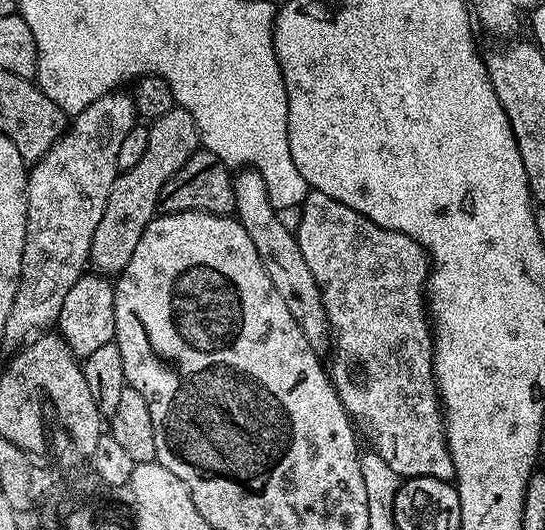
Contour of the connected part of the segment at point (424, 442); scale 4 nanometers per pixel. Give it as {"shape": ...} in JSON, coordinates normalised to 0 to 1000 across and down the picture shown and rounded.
{"shape":[[[574,358],[563,360],[561,377],[550,387],[547,404],[543,443],[550,479],[558,479],[558,494],[565,494],[565,509],[572,509],[572,525],[580,525],[594,570],[598,598],[606,602],[613,666],[607,668],[606,679],[602,677],[602,700],[631,774],[661,809],[662,821],[666,825],[672,821],[679,828],[677,843],[683,851],[697,864],[705,864],[705,872],[712,879],[719,879],[719,887],[732,902],[807,902],[831,908],[833,881],[829,879],[829,857],[822,849],[818,832],[818,796],[811,791],[811,757],[804,751],[804,730],[796,719],[796,630],[793,606],[785,594],[782,555],[782,525],[789,519],[787,483],[761,453],[749,449],[749,442],[734,442],[727,434],[690,426],[690,419],[683,419],[675,411],[668,411],[668,404],[631,389],[631,381],[617,381],[617,374],[602,374],[602,366],[587,366]]]}

